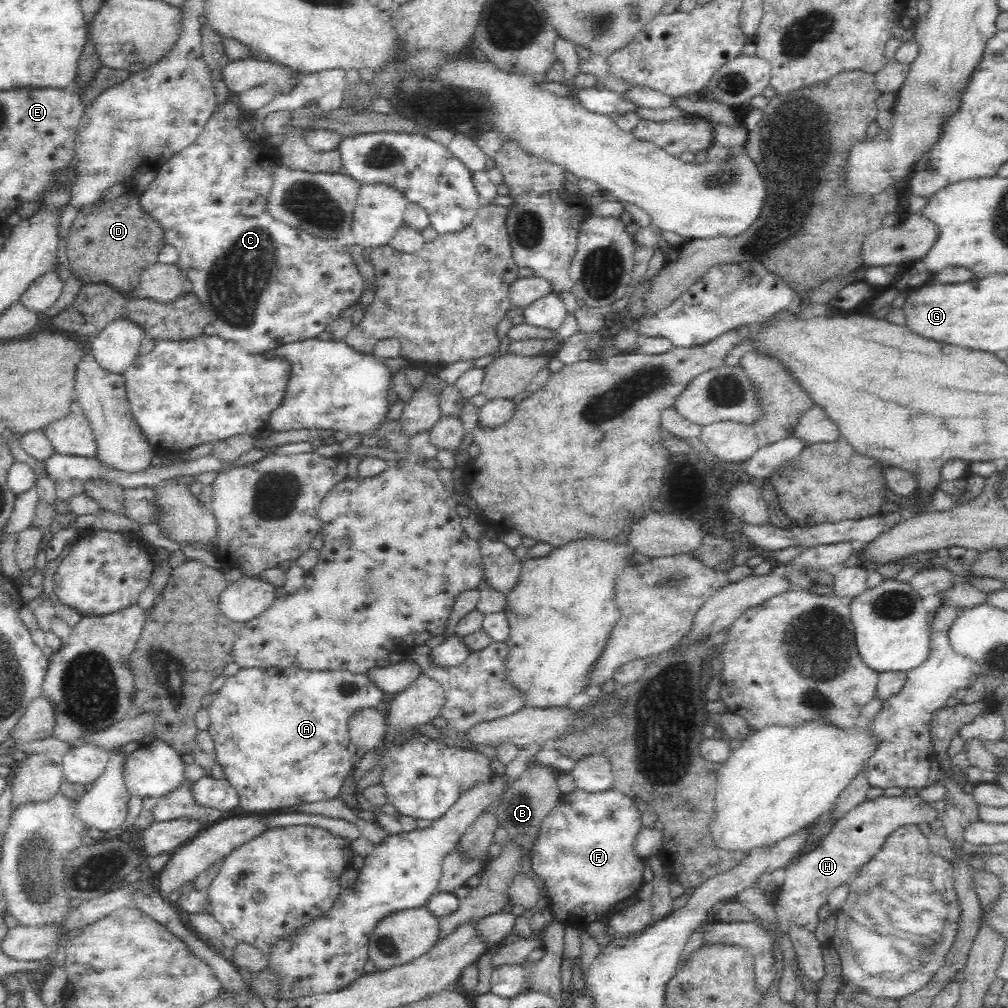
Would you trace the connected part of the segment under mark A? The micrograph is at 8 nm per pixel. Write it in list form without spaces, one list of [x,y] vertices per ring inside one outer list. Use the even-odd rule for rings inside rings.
[[[242,667],[238,674],[227,678],[207,708],[211,721],[208,732],[215,743],[215,762],[238,789],[239,806],[249,813],[261,813],[336,797],[354,762],[347,750],[350,744],[348,718],[360,708],[376,708],[386,697],[368,675],[346,670]]]

